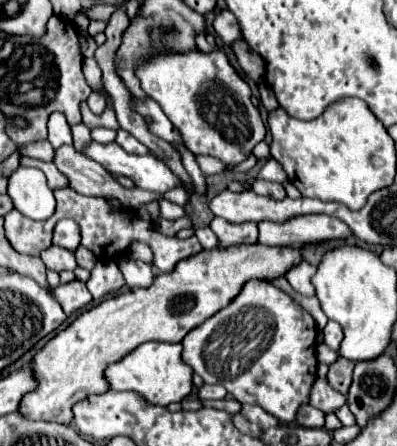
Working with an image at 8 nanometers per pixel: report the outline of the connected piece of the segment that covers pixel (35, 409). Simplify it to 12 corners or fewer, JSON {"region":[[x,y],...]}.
{"region":[[304,245],[200,251],[84,311],[34,357],[26,419],[70,423],[146,341],[180,343]]}

